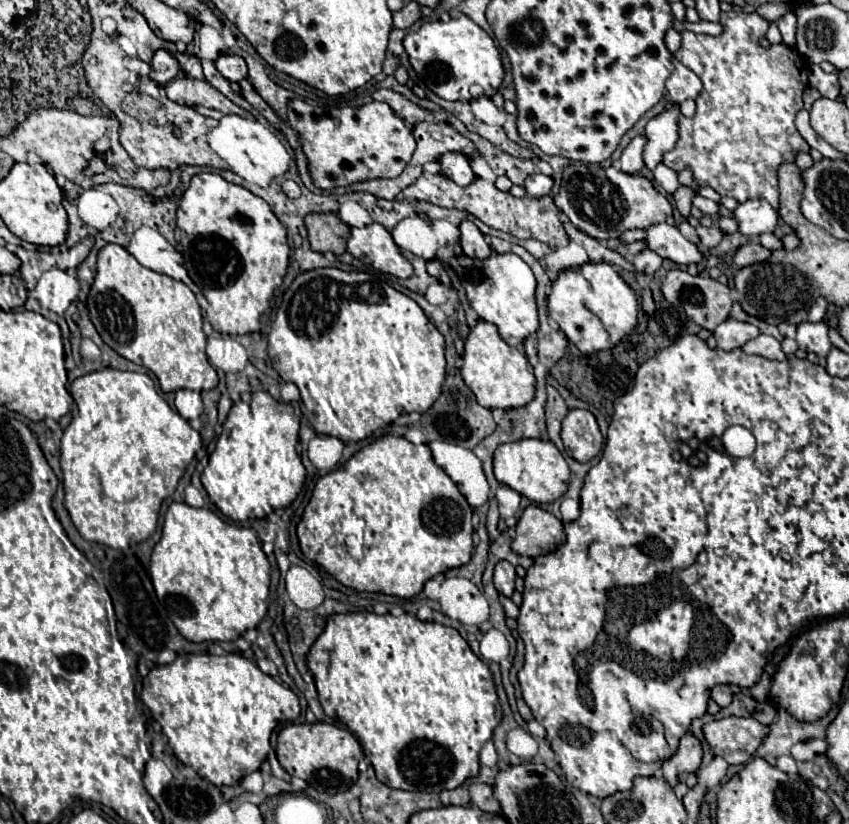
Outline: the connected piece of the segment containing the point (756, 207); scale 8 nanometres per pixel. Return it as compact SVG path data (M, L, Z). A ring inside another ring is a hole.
M748 200L740 204L732 216L738 222L738 232L748 238L756 238L764 232L774 232L778 226L778 214L764 200Z

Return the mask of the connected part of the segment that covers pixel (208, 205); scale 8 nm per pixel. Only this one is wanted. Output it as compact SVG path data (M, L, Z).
M200 172L194 174L176 210L176 226L184 232L176 250L184 258L184 268L194 284L202 290L210 306L206 308L206 320L220 334L252 334L260 330L260 314L268 308L274 290L282 284L288 268L290 246L286 240L286 228L272 212L270 204L254 196L244 186L224 180L220 174Z

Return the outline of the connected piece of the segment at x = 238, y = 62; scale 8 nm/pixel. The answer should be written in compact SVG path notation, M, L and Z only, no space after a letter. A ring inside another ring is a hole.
M222 54L216 62L216 70L228 80L228 82L240 82L248 76L248 68L246 62L236 56L236 54Z

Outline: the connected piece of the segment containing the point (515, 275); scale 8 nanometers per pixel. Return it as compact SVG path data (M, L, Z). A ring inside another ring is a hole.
M492 252L486 260L478 260L478 258L468 258L466 254L458 254L452 268L466 290L470 306L476 310L480 320L494 324L498 328L498 334L510 346L520 346L528 334L538 330L540 322L534 298L536 278L530 266L520 256L510 252L508 254Z

